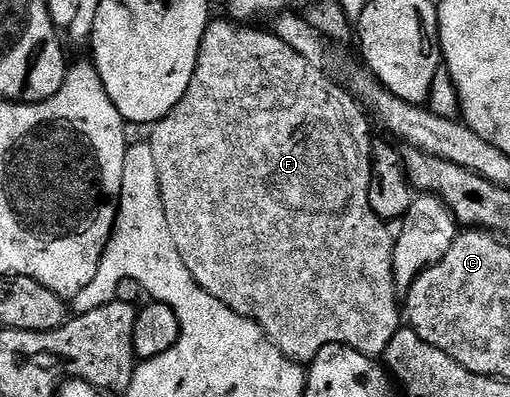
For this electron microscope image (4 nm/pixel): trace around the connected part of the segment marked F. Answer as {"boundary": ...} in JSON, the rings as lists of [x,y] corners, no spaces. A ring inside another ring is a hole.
{"boundary":[[[212,20],[208,24],[205,35],[201,39],[201,47],[197,55],[197,67],[193,71],[193,79],[189,79],[189,91],[185,91],[185,95],[181,95],[177,107],[173,107],[173,111],[169,111],[167,117],[162,117],[160,121],[156,121],[149,129],[149,133],[151,133],[149,144],[153,147],[153,159],[157,162],[157,179],[161,187],[165,219],[169,219],[169,231],[173,231],[173,243],[177,243],[177,251],[181,251],[181,259],[185,259],[185,267],[189,267],[189,275],[193,275],[195,282],[205,291],[209,291],[209,295],[213,295],[213,299],[221,299],[221,303],[225,303],[225,307],[229,307],[229,311],[237,311],[237,315],[257,323],[257,327],[261,327],[263,334],[291,361],[310,363],[314,361],[315,356],[321,351],[321,347],[329,347],[329,343],[348,345],[372,359],[382,358],[389,347],[389,339],[393,339],[393,335],[397,335],[397,331],[401,328],[401,301],[400,298],[399,301],[395,298],[397,296],[395,276],[393,275],[395,238],[391,236],[388,222],[382,221],[373,211],[373,207],[369,207],[369,179],[371,178],[373,136],[371,137],[371,125],[367,122],[366,115],[363,114],[366,112],[343,86],[326,77],[321,71],[317,71],[317,67],[313,67],[313,63],[309,63],[309,59],[301,59],[301,55],[297,55],[297,51],[293,51],[293,47],[289,47],[289,43],[281,43],[281,39],[275,36],[274,32],[267,31],[267,33],[262,33],[259,29],[251,29],[255,27],[244,27],[234,20],[226,20]]]}

